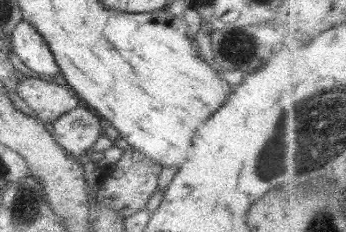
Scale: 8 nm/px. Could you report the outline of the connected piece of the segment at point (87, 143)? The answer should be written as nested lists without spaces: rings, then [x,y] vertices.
[[[82,104],[59,115],[52,124],[53,139],[74,158],[85,154],[104,129],[102,119]]]

